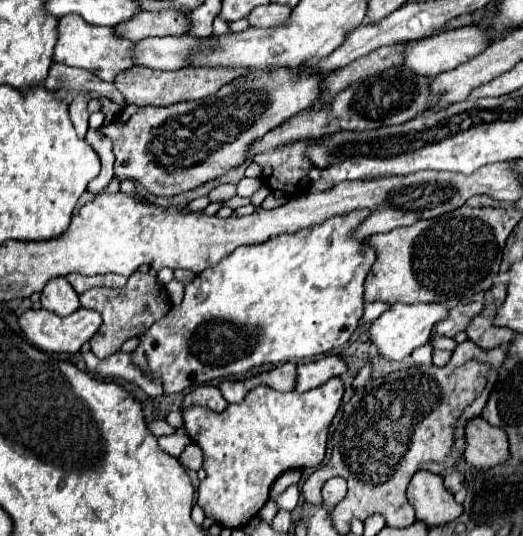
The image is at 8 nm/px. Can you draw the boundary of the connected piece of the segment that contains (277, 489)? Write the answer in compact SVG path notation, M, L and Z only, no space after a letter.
M287 471L287 473L283 473L283 475L273 483L269 497L271 497L271 499L277 499L277 497L279 497L279 495L289 487L289 485L297 483L299 477L301 477L301 471Z

